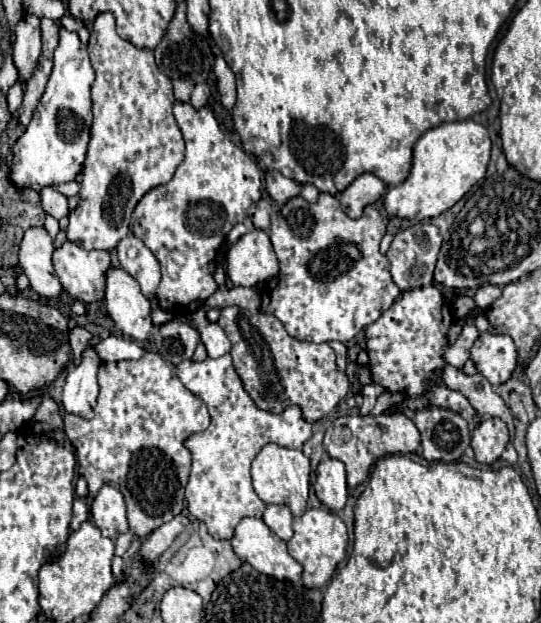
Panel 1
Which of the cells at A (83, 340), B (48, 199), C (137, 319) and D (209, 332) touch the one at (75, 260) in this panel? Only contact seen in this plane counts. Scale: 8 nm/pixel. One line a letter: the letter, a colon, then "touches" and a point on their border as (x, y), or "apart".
A: apart
B: apart
C: touches (104, 281)
D: apart

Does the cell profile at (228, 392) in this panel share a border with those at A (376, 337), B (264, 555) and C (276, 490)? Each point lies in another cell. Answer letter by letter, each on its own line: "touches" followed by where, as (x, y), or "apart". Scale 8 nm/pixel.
A: apart
B: touches (240, 520)
C: touches (254, 458)

